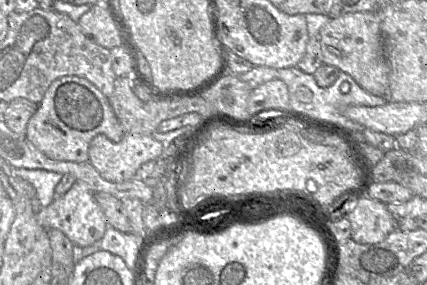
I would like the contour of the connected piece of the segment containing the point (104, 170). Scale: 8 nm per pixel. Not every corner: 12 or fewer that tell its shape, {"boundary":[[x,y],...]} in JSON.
{"boundary":[[125,133],[120,142],[98,134],[88,161],[107,181],[132,180],[159,158],[151,135]]}

